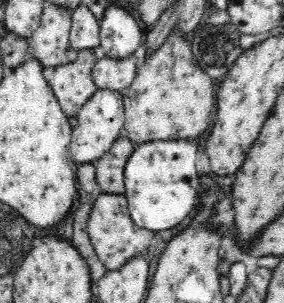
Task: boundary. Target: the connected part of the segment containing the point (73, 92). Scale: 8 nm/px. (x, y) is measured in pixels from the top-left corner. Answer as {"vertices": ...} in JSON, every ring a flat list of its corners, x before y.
{"vertices":[[86,49,79,51,75,62,54,68,53,77,48,83,68,117,79,114,82,106,98,89,92,77,97,62,94,50]]}

